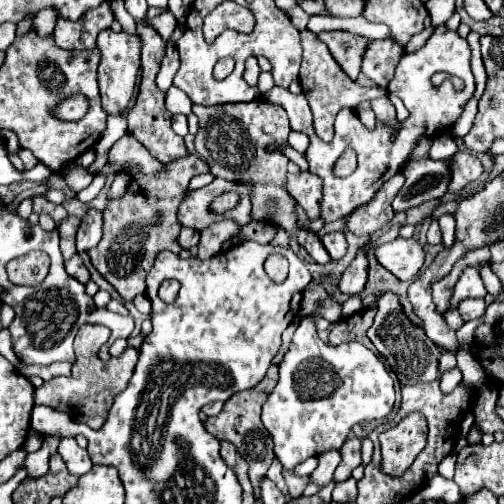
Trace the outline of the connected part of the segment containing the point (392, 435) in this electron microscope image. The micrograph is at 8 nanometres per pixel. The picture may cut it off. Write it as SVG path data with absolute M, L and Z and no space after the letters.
M410 413L396 427L380 435L381 467L391 476L402 476L414 463L416 455L426 445L426 419L420 413Z

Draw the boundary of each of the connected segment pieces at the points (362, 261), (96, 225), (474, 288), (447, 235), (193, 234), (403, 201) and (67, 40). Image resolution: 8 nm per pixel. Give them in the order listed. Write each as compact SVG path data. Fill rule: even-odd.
M360 247L350 267L344 271L338 291L346 295L360 295L360 291L366 285L366 279L368 279L368 253L364 251L364 247Z
M88 209L78 227L78 237L76 237L78 253L86 253L92 247L96 247L100 237L102 237L102 213L96 209Z
M466 267L454 287L454 297L452 297L452 307L458 307L460 299L466 297L484 297L487 294L486 287L478 275L476 267Z
M442 215L442 219L438 219L440 229L442 229L442 239L444 239L444 247L452 247L456 243L456 221L452 215Z
M182 228L177 240L183 249L190 249L198 245L199 239L199 231L191 228Z
M416 159L404 167L406 183L392 201L394 211L406 211L432 199L440 199L448 191L450 163L434 159Z
M108 1L102 3L96 9L90 9L82 19L76 23L60 19L54 29L54 41L60 49L66 51L82 51L82 49L94 49L96 37L102 29L108 29L114 21L114 15L110 11Z

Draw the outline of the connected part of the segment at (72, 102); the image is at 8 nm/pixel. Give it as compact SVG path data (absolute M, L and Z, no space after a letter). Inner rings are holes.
M74 95L70 99L64 99L58 109L56 115L64 121L78 121L86 114L88 109L88 99L84 95Z

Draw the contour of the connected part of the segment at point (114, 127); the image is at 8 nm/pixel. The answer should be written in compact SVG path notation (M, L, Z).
M120 113L120 115L110 115L108 117L108 127L106 131L102 133L100 141L94 145L96 149L96 159L94 163L88 167L88 173L96 173L100 171L104 165L106 165L106 151L112 147L114 141L118 141L122 135L126 133L126 117Z

